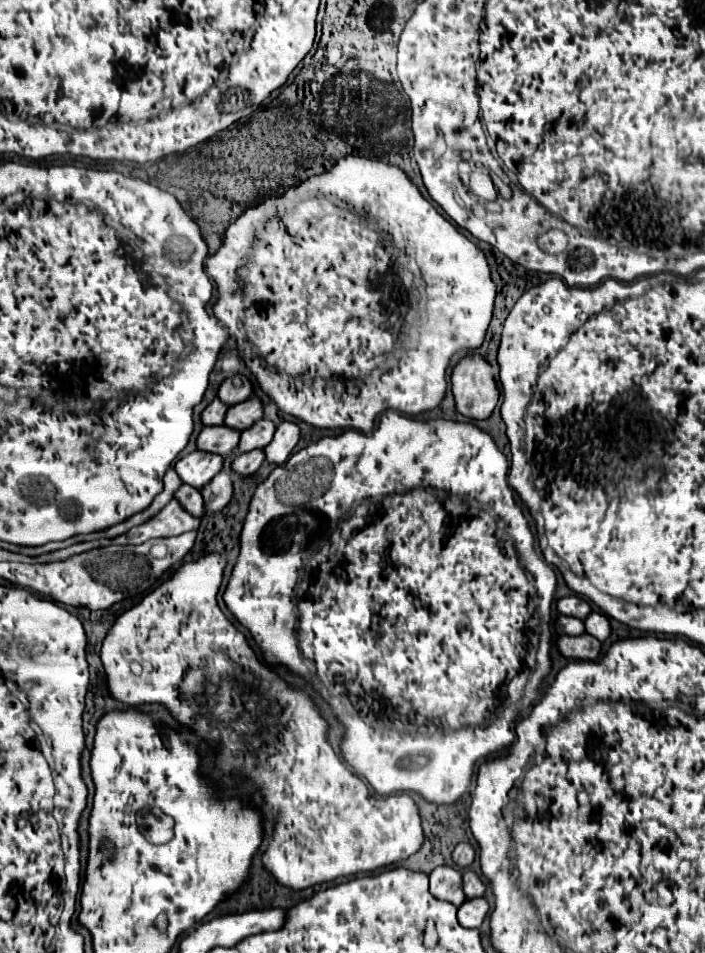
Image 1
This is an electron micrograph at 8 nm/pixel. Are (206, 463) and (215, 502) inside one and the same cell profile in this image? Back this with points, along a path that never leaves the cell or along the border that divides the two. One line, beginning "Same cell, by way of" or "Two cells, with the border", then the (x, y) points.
Two cells, with the border (200, 490), (204, 486), (206, 486), (206, 484), (209, 484), (223, 469)

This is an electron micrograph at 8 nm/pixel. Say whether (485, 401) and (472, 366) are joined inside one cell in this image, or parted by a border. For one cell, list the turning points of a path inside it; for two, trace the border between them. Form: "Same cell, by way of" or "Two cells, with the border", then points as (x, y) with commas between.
Same cell, by way of (477, 380)

